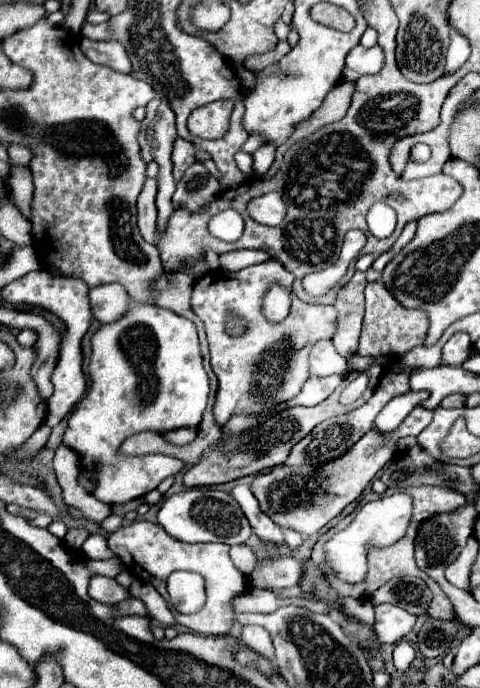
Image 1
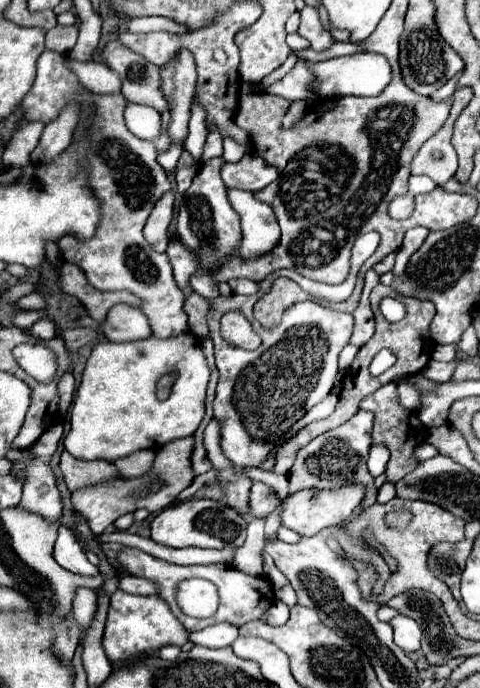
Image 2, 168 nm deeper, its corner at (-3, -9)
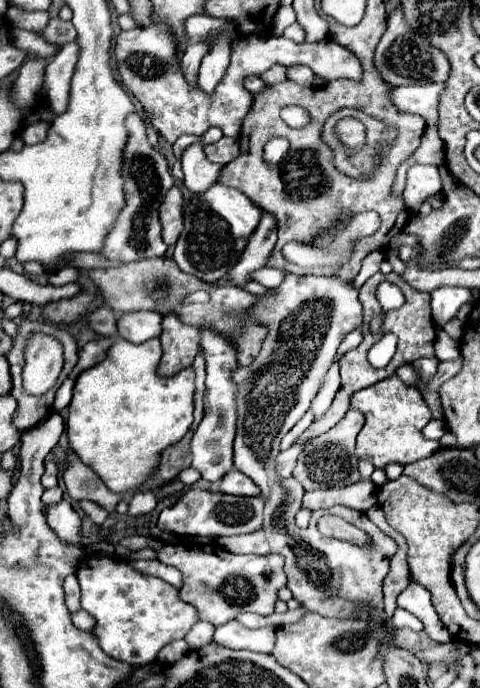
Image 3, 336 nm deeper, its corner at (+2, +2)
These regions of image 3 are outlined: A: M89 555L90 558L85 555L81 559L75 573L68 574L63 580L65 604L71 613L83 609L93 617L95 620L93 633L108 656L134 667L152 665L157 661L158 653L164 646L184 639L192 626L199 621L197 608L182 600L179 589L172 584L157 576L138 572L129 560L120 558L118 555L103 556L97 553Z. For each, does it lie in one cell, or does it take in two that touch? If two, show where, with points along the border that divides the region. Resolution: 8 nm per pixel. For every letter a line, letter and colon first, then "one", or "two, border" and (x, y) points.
A: two, border (75, 572), (80, 589), (79, 601), (81, 608)

